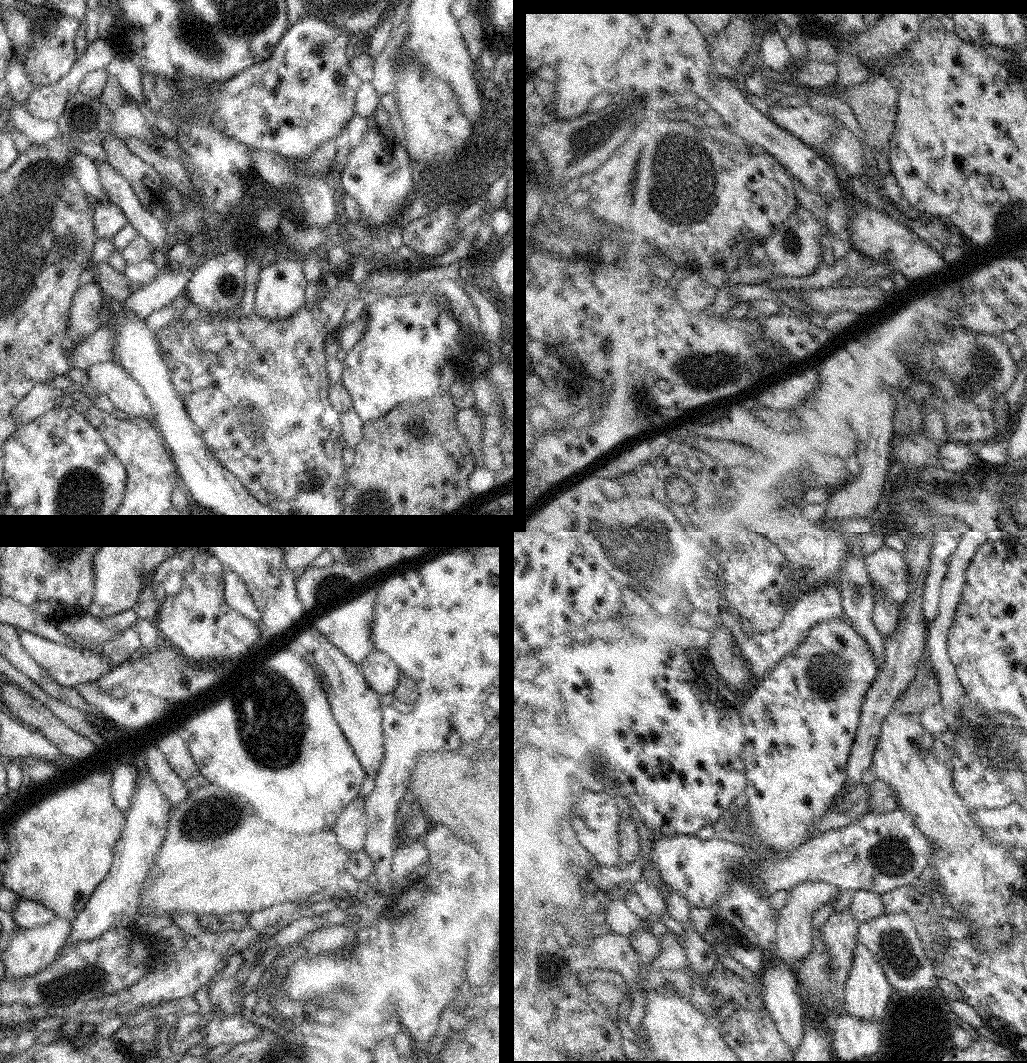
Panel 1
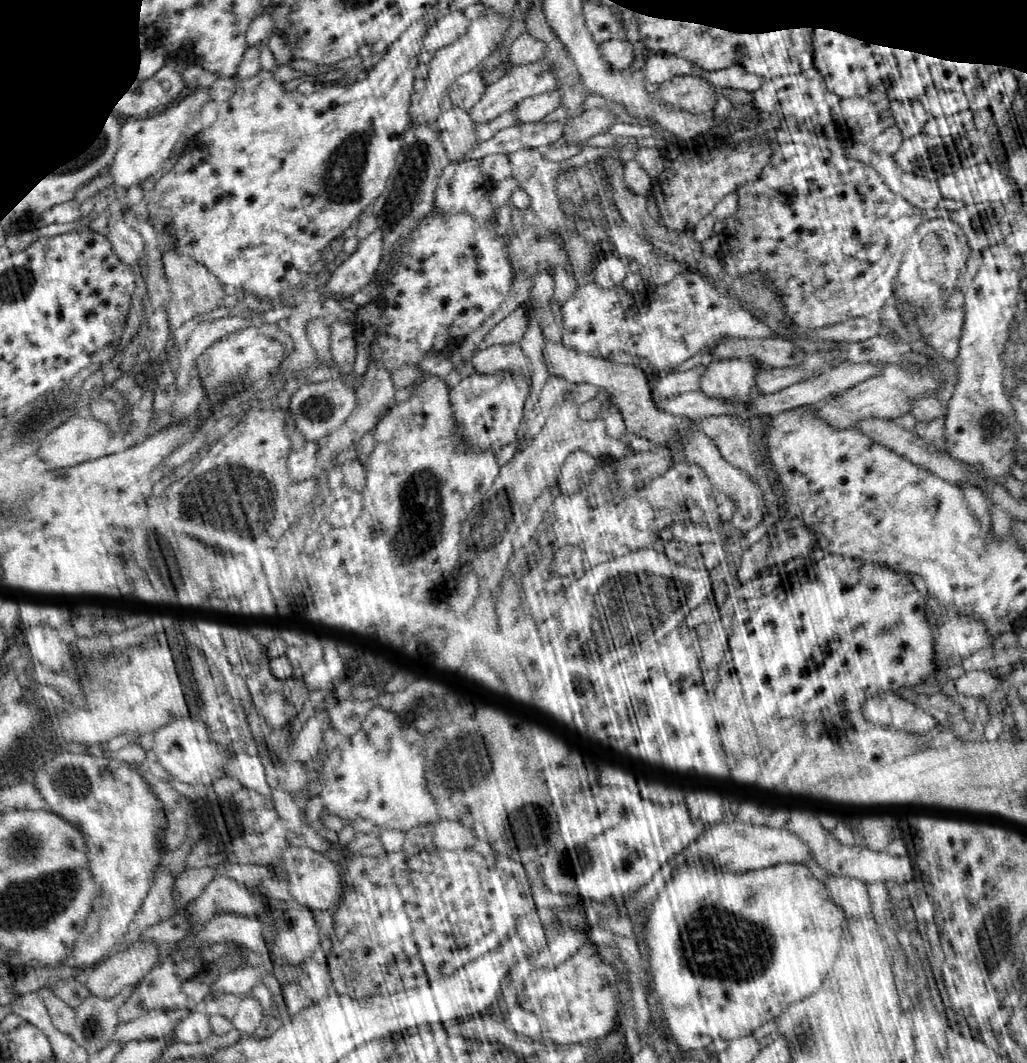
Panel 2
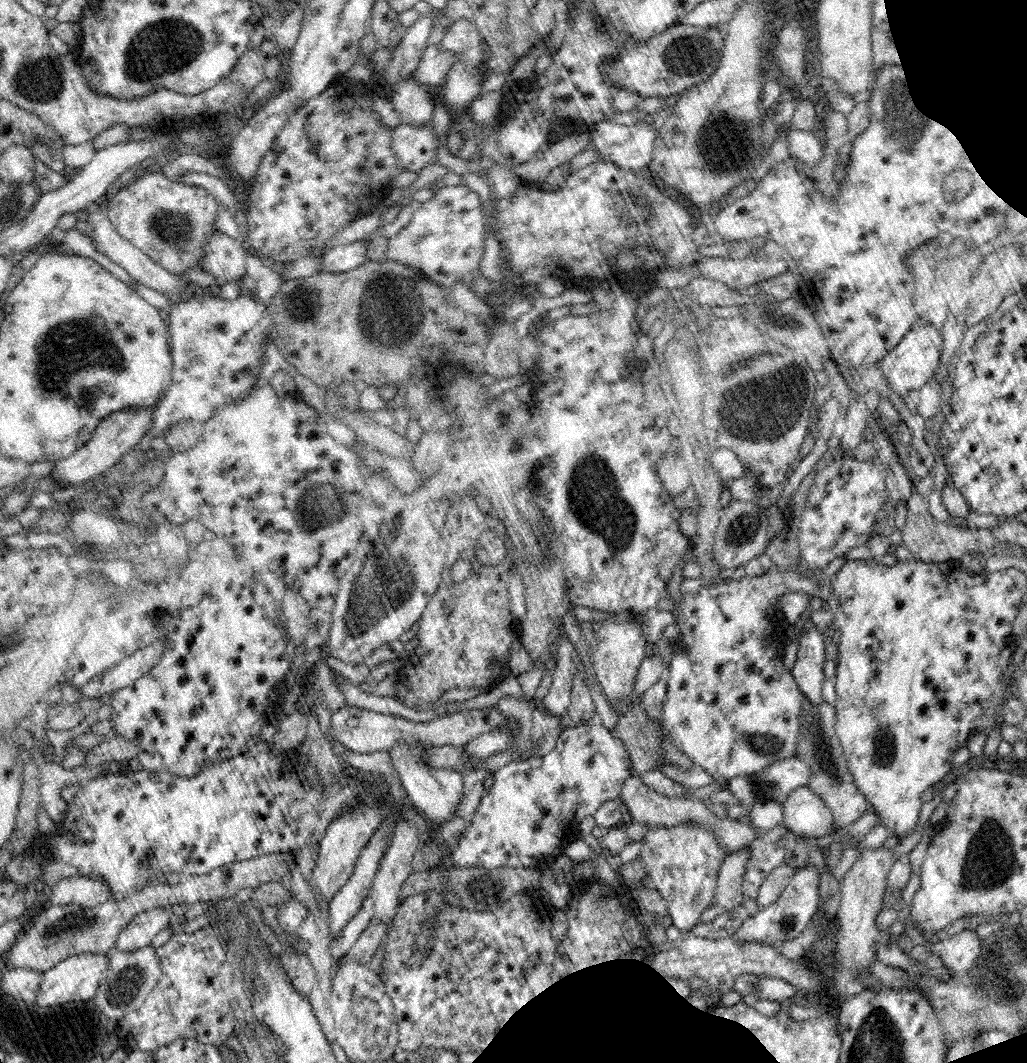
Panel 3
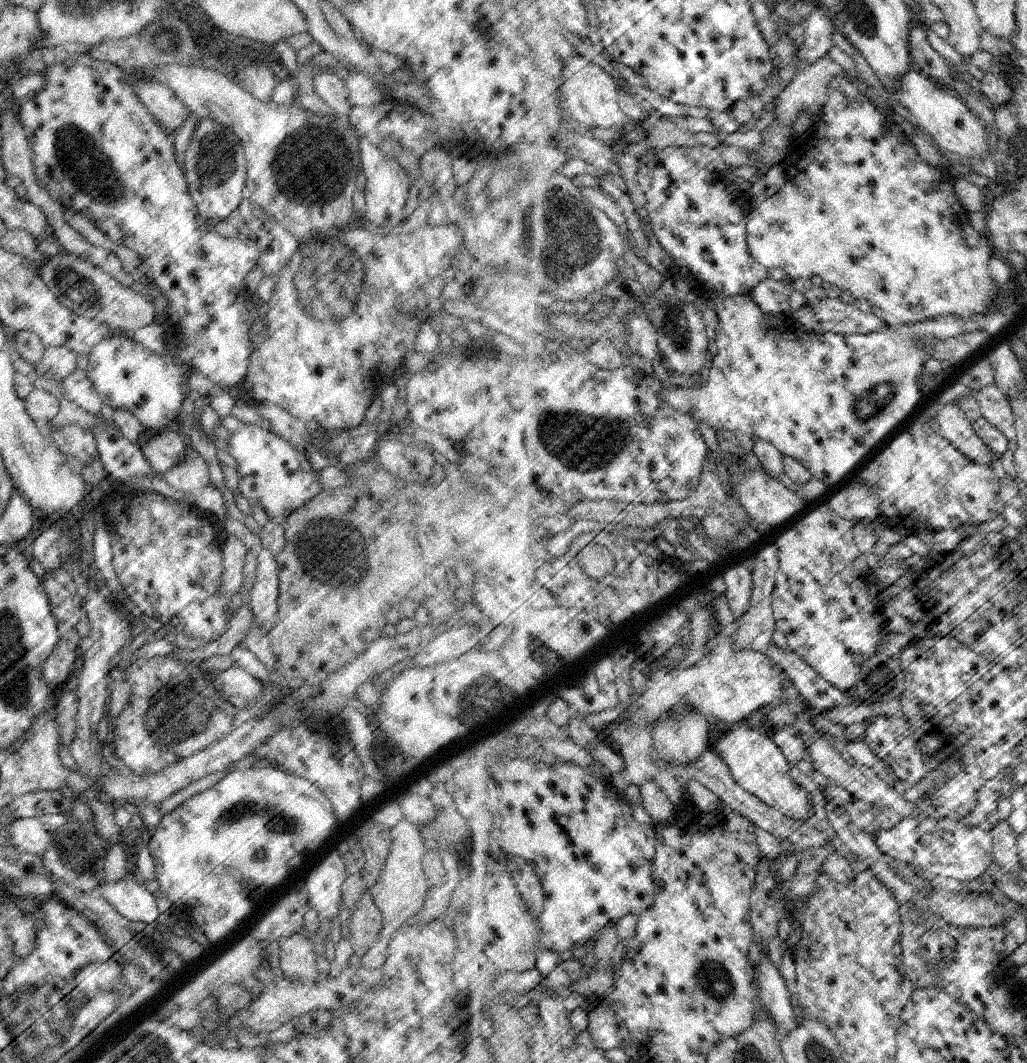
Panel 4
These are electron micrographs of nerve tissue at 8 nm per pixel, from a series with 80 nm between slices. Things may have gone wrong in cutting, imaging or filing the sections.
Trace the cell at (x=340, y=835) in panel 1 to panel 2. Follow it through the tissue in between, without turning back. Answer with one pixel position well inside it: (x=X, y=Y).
(x=853, y=898)

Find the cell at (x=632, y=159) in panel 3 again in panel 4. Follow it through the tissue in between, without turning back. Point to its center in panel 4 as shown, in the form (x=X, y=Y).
(x=275, y=246)

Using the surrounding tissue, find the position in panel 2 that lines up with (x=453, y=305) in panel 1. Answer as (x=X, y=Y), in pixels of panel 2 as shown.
(x=351, y=701)

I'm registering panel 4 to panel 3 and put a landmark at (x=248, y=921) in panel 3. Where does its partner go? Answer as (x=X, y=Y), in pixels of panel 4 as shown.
(x=815, y=910)

